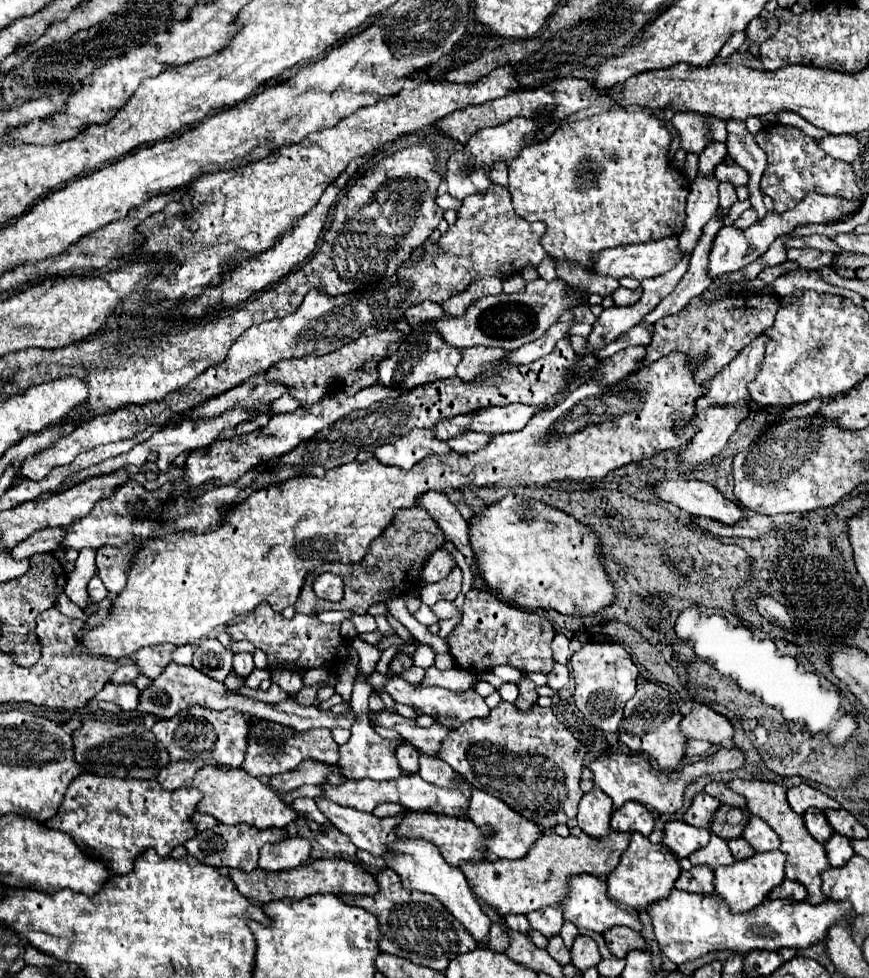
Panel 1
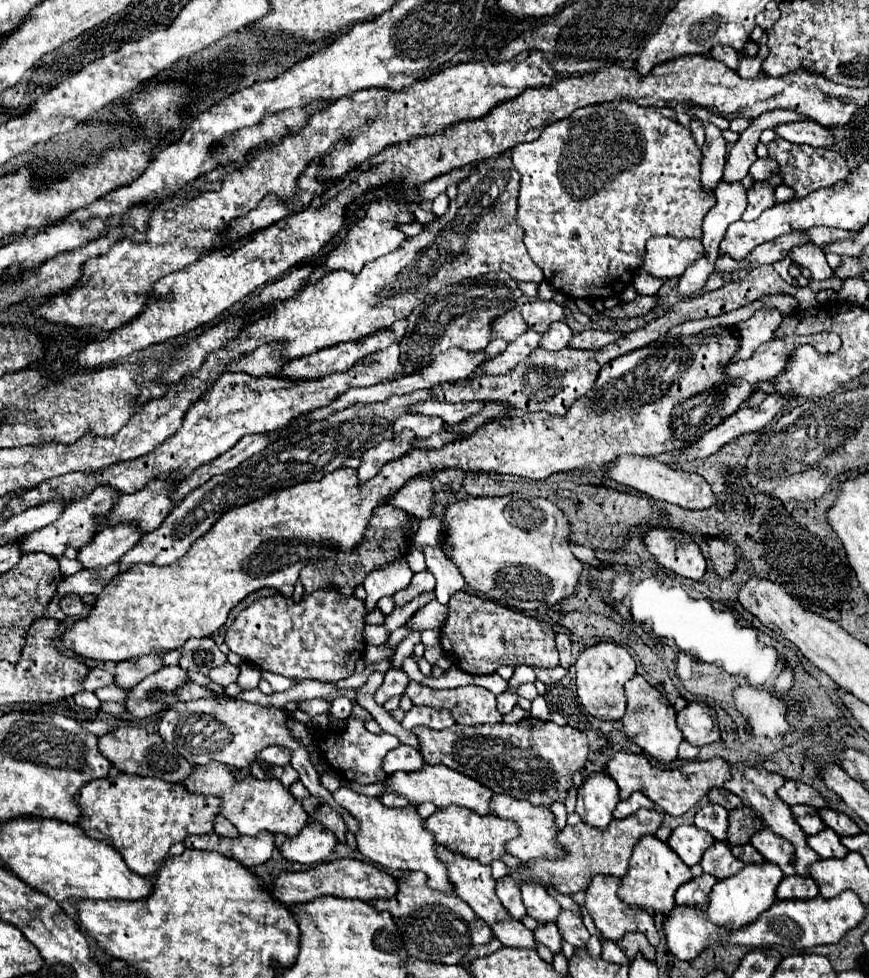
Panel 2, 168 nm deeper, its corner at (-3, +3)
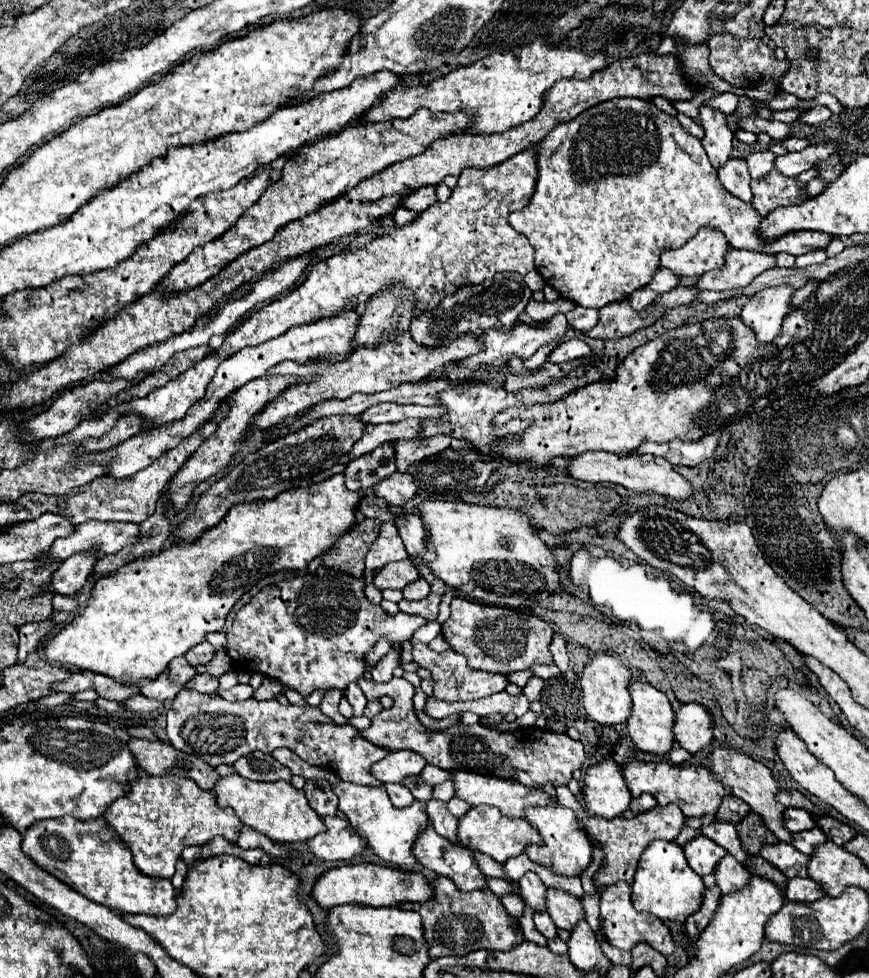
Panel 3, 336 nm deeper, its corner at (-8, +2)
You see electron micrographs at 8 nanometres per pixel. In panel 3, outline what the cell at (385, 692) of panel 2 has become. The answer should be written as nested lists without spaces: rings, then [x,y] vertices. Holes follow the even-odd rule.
[[[358,678],[356,682],[360,690],[366,694],[366,698],[382,698],[392,696],[394,706],[388,710],[382,710],[376,718],[372,718],[370,728],[362,732],[362,738],[368,742],[384,748],[384,750],[412,750],[418,752],[428,760],[428,764],[446,768],[446,770],[474,770],[478,774],[492,774],[500,778],[512,778],[516,776],[518,782],[522,782],[528,788],[542,788],[546,780],[554,782],[554,786],[568,784],[572,778],[572,772],[580,768],[586,760],[584,746],[578,740],[572,740],[568,734],[554,734],[548,730],[538,728],[526,728],[526,742],[520,740],[522,732],[498,732],[494,728],[474,724],[464,726],[458,724],[456,730],[448,728],[442,732],[424,732],[422,724],[418,722],[414,708],[412,708],[412,696],[414,686],[404,678],[392,678],[390,682],[378,684],[366,678]]]

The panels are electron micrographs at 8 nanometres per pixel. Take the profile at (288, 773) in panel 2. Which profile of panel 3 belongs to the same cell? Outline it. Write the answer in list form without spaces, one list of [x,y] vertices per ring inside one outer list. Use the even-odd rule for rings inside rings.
[[[252,752],[248,754],[248,762],[246,762],[246,756],[244,760],[236,760],[234,764],[234,772],[244,776],[244,778],[250,778],[250,780],[290,780],[292,772],[286,768],[286,766],[280,766],[280,762],[276,762],[274,758],[264,758],[262,752]]]

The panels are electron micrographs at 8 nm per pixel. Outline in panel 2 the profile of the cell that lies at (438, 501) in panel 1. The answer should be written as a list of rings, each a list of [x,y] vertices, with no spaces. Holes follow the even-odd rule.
[[[415,479],[405,485],[405,489],[399,489],[399,495],[395,495],[389,503],[415,515],[417,519],[429,519],[433,517],[431,505],[433,505],[433,485],[429,479]]]

